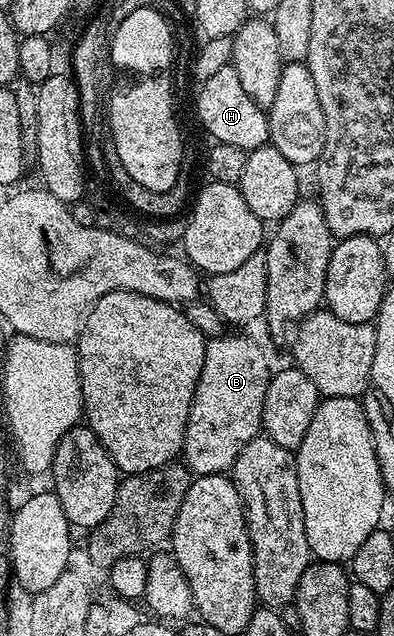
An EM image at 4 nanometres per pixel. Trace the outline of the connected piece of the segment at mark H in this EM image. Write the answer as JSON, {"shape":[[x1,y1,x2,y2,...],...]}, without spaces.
{"shape":[[231,63,222,67,222,70,215,71,198,89,200,93,196,96,196,116,200,119,201,126,213,136,211,139,215,143,238,146,247,153,269,143,268,113,256,105,250,94,246,94]]}

